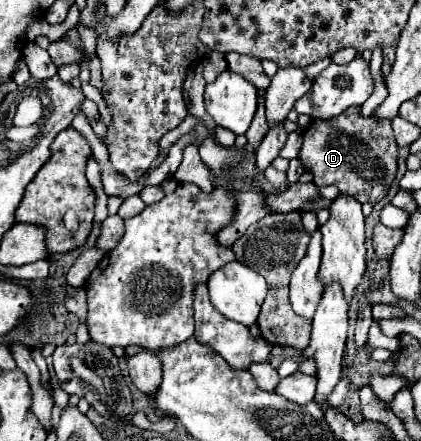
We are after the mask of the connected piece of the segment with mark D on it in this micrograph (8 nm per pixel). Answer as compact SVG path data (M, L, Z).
M348 109L328 121L314 119L304 131L304 145L298 159L314 173L316 185L336 185L340 193L356 197L360 203L378 203L386 197L398 171L398 145L388 121L362 117L360 109Z

